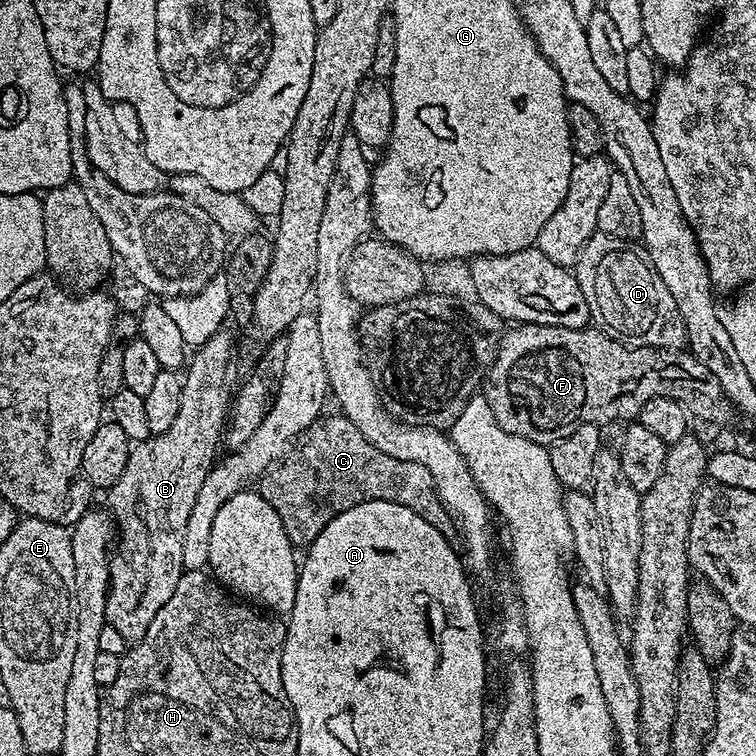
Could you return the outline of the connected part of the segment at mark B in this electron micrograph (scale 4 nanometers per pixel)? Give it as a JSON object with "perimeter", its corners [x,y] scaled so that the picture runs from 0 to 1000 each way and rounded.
{"perimeter":[[[284,439],[272,454],[263,456],[255,464],[259,466],[255,471],[253,467],[251,475],[246,481],[249,497],[245,496],[242,499],[241,537],[235,537],[235,548],[230,553],[230,560],[226,561],[225,569],[222,571],[208,571],[198,575],[196,581],[184,583],[169,603],[167,622],[161,622],[161,632],[156,632],[156,638],[151,638],[151,643],[142,647],[143,668],[140,668],[140,672],[156,700],[156,718],[152,721],[143,743],[146,770],[143,771],[143,790],[140,791],[140,825],[142,829],[156,833],[156,839],[161,839],[161,844],[167,848],[184,849],[190,845],[193,833],[198,833],[198,823],[204,823],[204,812],[209,812],[209,807],[214,807],[214,802],[220,802],[220,796],[225,796],[225,786],[230,786],[239,759],[246,755],[241,743],[241,716],[246,712],[246,690],[251,687],[251,675],[257,675],[257,659],[262,659],[262,647],[267,644],[267,638],[272,638],[272,627],[282,614],[287,612],[288,602],[286,603],[286,597],[290,595],[291,587],[294,593],[294,578],[299,571],[299,549],[303,546],[304,540],[296,533],[295,508],[298,481],[300,481],[302,476],[302,455],[299,444],[295,444],[291,439]]]}

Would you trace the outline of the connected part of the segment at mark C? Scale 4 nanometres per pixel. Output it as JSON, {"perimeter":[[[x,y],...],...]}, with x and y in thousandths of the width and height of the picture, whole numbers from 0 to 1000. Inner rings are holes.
{"perimeter":[[[431,556],[418,561],[418,571],[407,577],[407,587],[385,594],[369,614],[360,615],[341,636],[344,655],[362,669],[362,680],[373,685],[373,701],[384,712],[388,726],[402,728],[426,706],[426,701],[447,679],[479,664],[509,661],[537,669],[571,693],[586,694],[587,668],[577,657],[571,628],[550,608],[528,608],[496,587],[484,585],[472,566],[456,556]]]}

